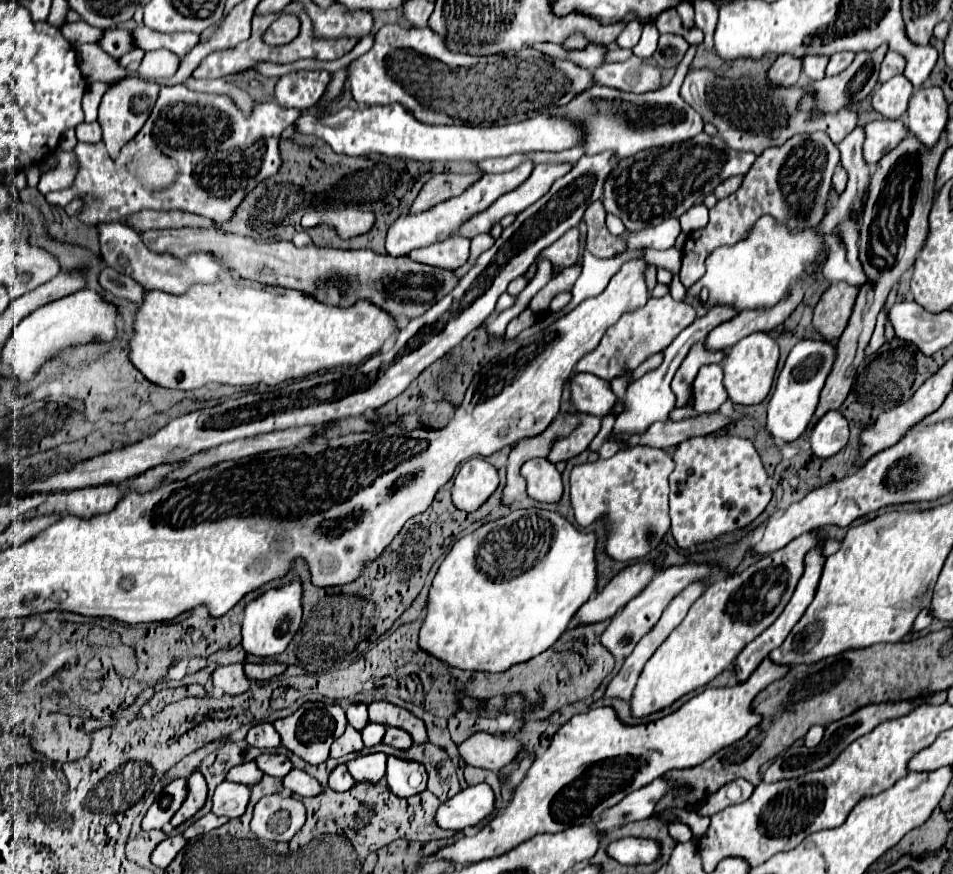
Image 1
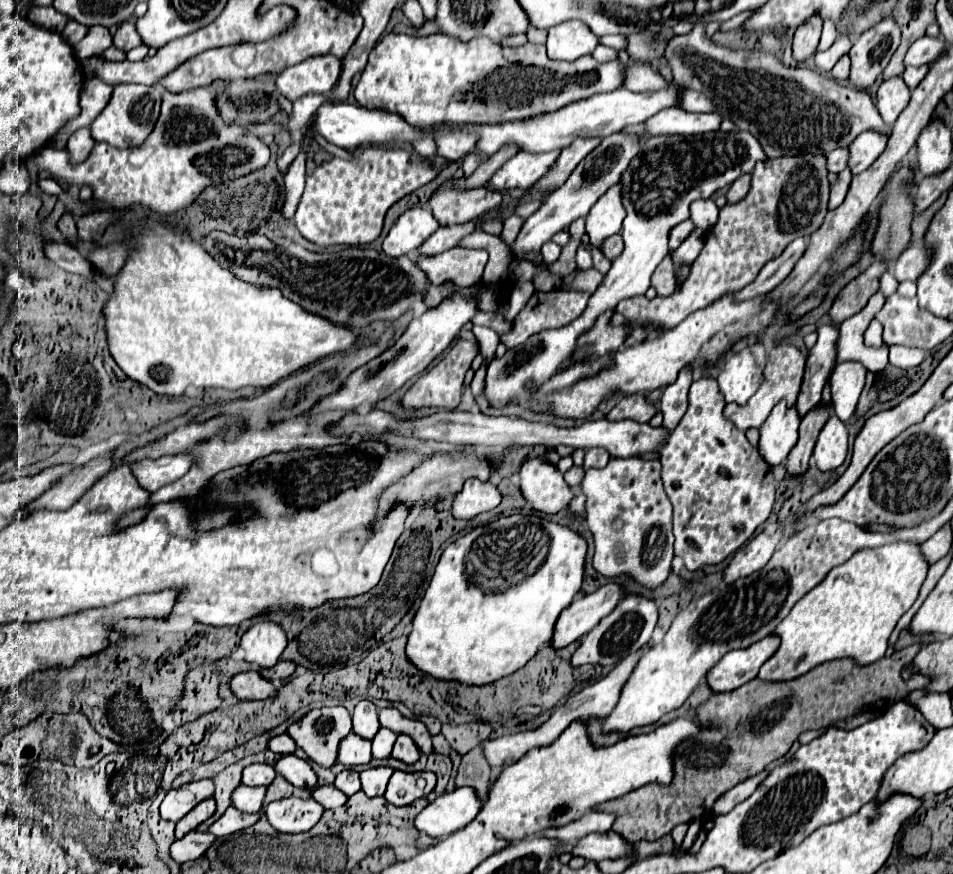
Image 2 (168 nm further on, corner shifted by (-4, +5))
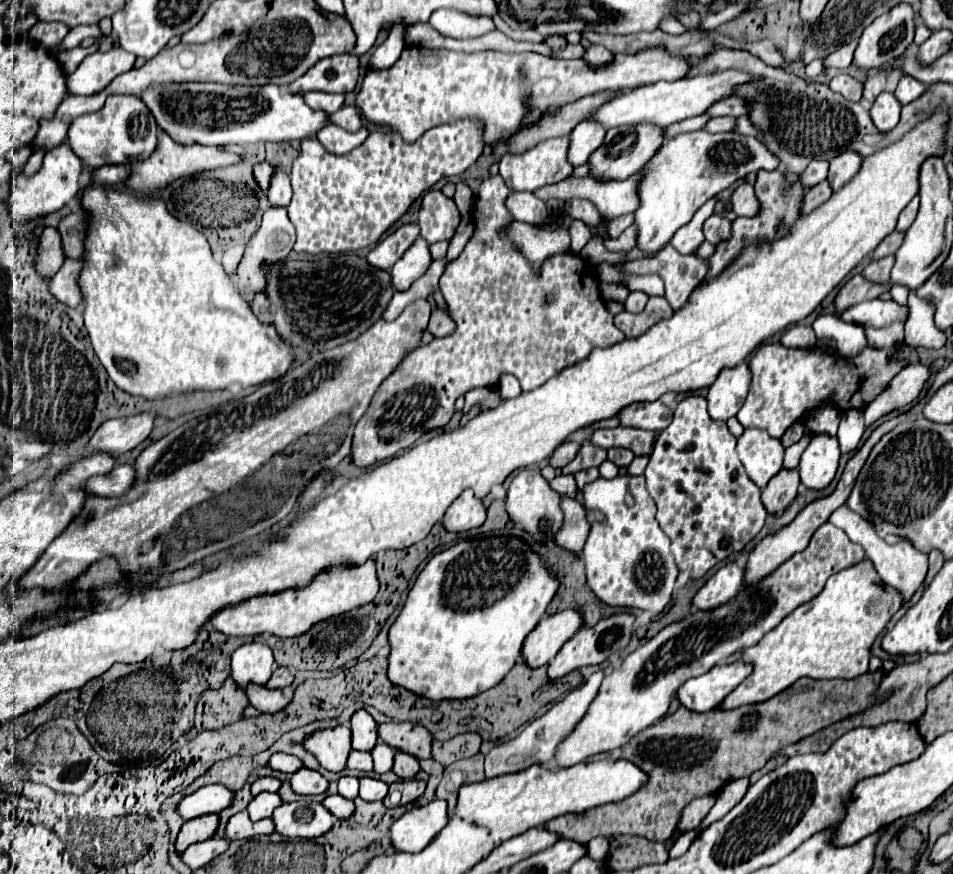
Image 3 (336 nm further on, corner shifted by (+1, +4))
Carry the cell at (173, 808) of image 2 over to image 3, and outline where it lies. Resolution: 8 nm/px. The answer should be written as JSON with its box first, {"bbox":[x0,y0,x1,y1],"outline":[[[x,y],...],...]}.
{"bbox":[179,785,231,821],"outline":[[[205,785],[179,803],[179,815],[189,821],[209,813],[221,813],[231,805],[231,791],[223,785]]]}

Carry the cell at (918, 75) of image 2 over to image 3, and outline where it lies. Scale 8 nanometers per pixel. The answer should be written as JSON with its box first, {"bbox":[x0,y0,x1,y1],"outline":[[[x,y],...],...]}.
{"bbox":[895,77,925,105],"outline":[[[901,77],[899,85],[895,89],[895,97],[897,97],[897,101],[901,105],[907,105],[907,103],[915,101],[923,91],[925,91],[925,85],[919,83],[917,79],[913,79],[913,77]]]}

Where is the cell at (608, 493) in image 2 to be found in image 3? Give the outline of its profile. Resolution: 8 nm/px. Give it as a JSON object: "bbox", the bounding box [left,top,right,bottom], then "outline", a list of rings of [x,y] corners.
{"bbox":[583,477,679,615],"outline":[[[599,477],[585,487],[583,499],[589,509],[605,515],[605,523],[591,525],[583,549],[587,583],[597,599],[611,607],[633,607],[661,615],[671,601],[679,571],[669,551],[669,537],[655,521],[655,503],[645,489],[645,477]]]}

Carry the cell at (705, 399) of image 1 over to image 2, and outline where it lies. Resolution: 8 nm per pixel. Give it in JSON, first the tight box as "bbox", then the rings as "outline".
{"bbox":[660,376,774,570],"outline":[[[702,376],[690,386],[690,406],[680,424],[670,434],[670,442],[664,444],[660,452],[664,490],[674,506],[674,550],[682,554],[688,570],[698,570],[704,564],[718,564],[726,556],[734,554],[754,530],[770,516],[774,506],[774,486],[772,468],[760,460],[760,452],[748,442],[746,434],[738,430],[730,420],[724,418],[724,396],[712,376]]]}

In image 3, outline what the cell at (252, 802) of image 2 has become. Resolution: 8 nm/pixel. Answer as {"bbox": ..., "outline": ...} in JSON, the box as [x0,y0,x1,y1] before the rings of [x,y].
{"bbox":[247,793,285,821],"outline":[[[259,793],[255,799],[251,799],[247,811],[251,815],[251,821],[259,821],[265,817],[271,817],[271,813],[283,805],[285,801],[277,793]]]}

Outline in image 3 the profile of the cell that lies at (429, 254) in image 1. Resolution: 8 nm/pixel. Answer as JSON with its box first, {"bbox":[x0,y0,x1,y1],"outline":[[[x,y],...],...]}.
{"bbox":[351,175,625,467],"outline":[[[499,175],[485,179],[475,193],[473,205],[473,237],[467,241],[463,253],[445,267],[439,279],[439,289],[445,297],[449,317],[455,321],[455,333],[433,339],[427,347],[419,347],[407,355],[401,365],[381,383],[369,409],[359,419],[353,441],[351,459],[357,467],[369,467],[383,459],[395,457],[401,449],[409,449],[417,439],[433,429],[441,429],[449,423],[455,411],[455,401],[471,389],[499,385],[501,375],[511,373],[519,379],[523,391],[541,387],[547,379],[555,377],[565,367],[583,361],[595,347],[611,347],[625,339],[625,335],[613,325],[613,315],[601,301],[599,283],[593,277],[591,265],[585,263],[577,253],[559,253],[543,261],[539,271],[521,255],[511,237],[505,233],[507,225],[513,223],[505,199],[511,195]]]}

